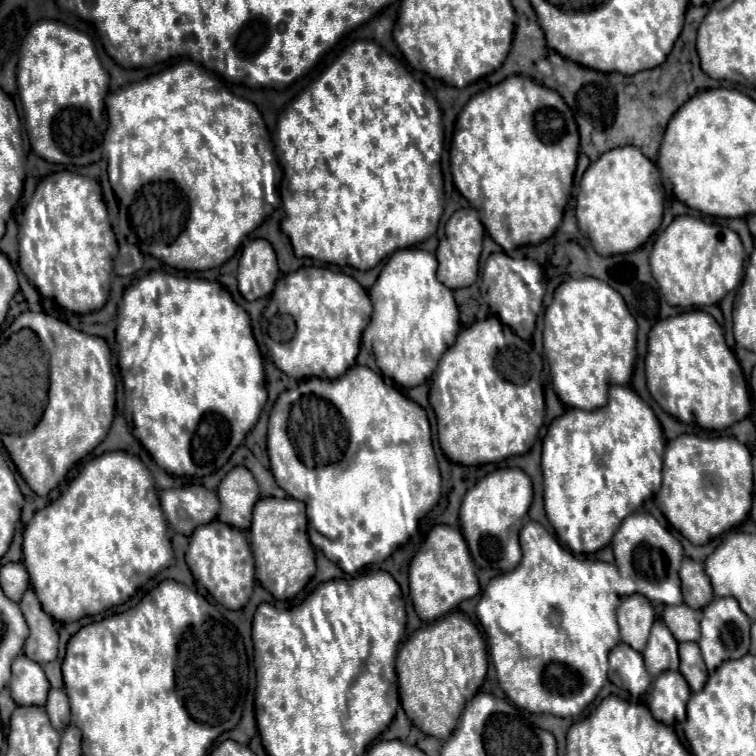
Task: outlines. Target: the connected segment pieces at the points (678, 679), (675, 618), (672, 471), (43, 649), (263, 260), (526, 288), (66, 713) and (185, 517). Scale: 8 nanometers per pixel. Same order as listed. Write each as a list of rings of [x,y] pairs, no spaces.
[[[664,671],[664,675],[658,675],[652,683],[654,691],[654,703],[650,695],[650,711],[654,719],[660,719],[660,723],[674,725],[682,723],[686,719],[686,703],[690,697],[690,687],[680,671]]]
[[[686,603],[666,607],[662,621],[668,625],[676,641],[698,641],[700,639],[700,615]]]
[[[684,433],[666,445],[663,455],[662,486],[655,497],[656,504],[670,521],[670,525],[682,533],[694,545],[704,545],[724,531],[740,525],[752,505],[752,463],[750,451],[736,437],[698,437]]]
[[[32,589],[24,593],[24,599],[20,601],[20,609],[30,629],[30,635],[24,643],[24,655],[40,665],[54,661],[58,653],[58,633],[54,629],[52,617],[44,613]]]
[[[252,239],[244,245],[238,265],[238,289],[246,301],[270,295],[278,273],[275,251],[266,239]]]
[[[493,253],[486,260],[482,280],[488,293],[490,314],[508,325],[518,337],[530,339],[536,317],[542,312],[545,295],[544,274],[540,265],[527,257],[511,258],[504,253]]]
[[[50,689],[44,709],[46,709],[54,729],[62,731],[70,723],[70,705],[68,705],[68,695],[64,689]]]
[[[184,485],[176,489],[160,491],[162,511],[172,531],[190,535],[196,527],[210,523],[218,513],[216,491],[204,485]]]

